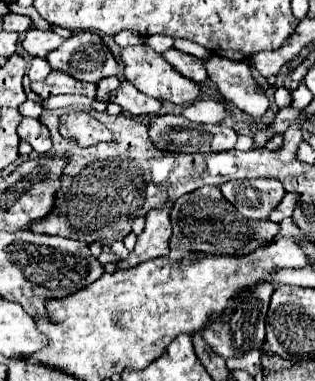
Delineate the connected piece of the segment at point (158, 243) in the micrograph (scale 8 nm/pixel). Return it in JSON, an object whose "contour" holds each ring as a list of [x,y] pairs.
{"contour":[[[166,203],[162,209],[154,209],[146,215],[146,229],[142,235],[138,235],[136,247],[130,251],[128,259],[120,261],[120,269],[130,269],[136,267],[148,259],[168,255],[168,239],[172,235],[172,223],[170,223],[170,207],[172,203]]]}

